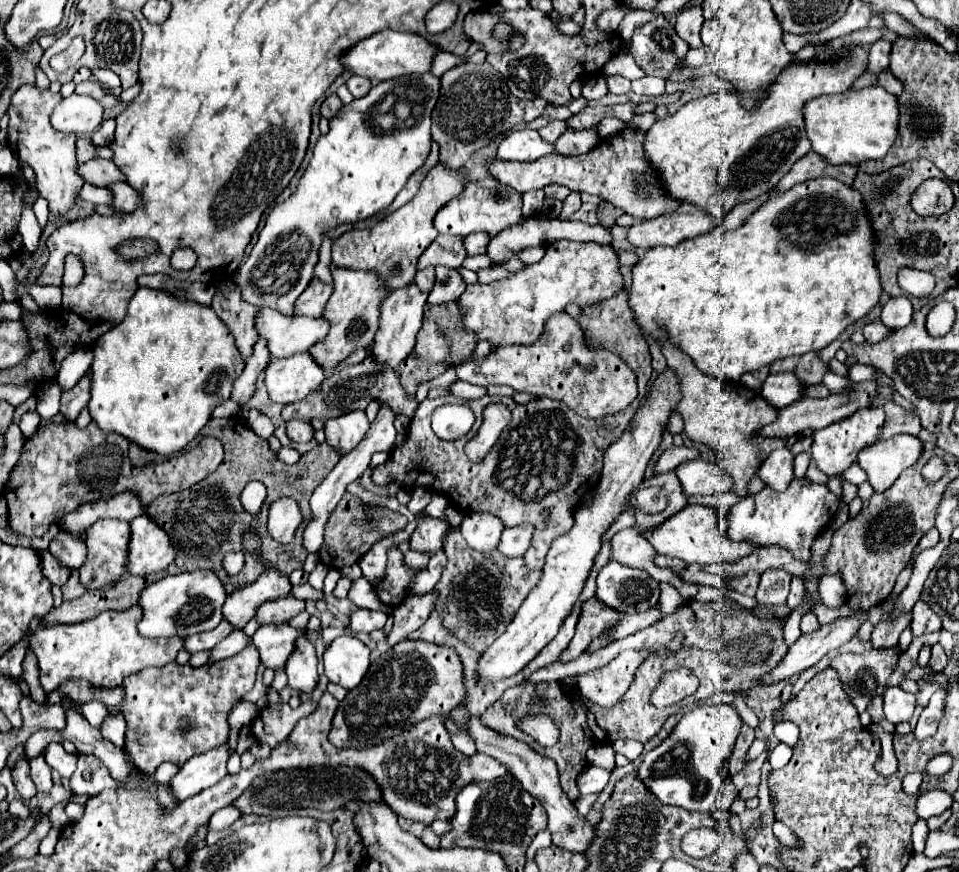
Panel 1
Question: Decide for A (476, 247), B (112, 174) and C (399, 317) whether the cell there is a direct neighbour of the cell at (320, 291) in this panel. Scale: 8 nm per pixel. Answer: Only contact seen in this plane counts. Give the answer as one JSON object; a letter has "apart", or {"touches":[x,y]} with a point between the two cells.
{"A":"apart","B":"apart","C":"apart"}

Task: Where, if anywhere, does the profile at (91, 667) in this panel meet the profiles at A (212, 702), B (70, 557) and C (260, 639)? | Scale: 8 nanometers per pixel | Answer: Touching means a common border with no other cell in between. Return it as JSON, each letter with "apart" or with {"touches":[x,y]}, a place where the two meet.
{"A":{"touches":[146,668]},"B":"apart","C":"apart"}

